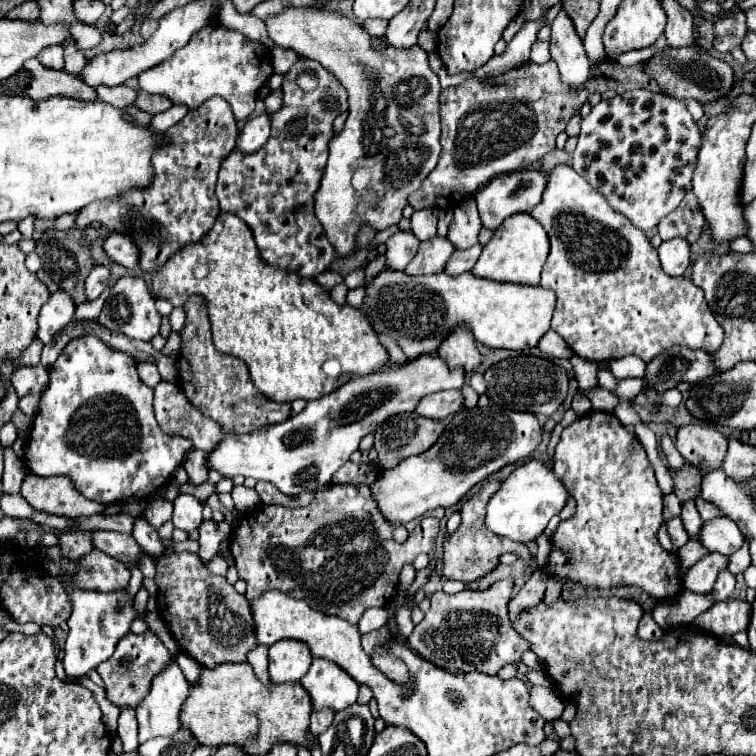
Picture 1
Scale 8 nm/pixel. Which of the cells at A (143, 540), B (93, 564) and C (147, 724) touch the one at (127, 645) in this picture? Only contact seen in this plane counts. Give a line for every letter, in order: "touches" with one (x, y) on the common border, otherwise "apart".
A: apart
B: apart
C: touches (152, 681)

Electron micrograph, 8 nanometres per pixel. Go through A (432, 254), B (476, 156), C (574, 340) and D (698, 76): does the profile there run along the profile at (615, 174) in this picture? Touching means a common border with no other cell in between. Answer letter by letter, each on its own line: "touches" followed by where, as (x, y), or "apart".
A: apart
B: touches (642, 88)
C: touches (607, 200)
D: touches (675, 97)

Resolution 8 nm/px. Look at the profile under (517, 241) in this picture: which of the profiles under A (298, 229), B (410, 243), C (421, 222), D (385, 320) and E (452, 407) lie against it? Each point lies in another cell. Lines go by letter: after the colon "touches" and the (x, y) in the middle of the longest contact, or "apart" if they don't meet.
A: apart
B: apart
C: apart
D: touches (503, 281)
E: apart

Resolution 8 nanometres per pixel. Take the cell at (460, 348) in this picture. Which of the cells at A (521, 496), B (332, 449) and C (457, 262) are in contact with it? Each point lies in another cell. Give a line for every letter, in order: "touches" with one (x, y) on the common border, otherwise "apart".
A: apart
B: touches (453, 366)
C: apart

